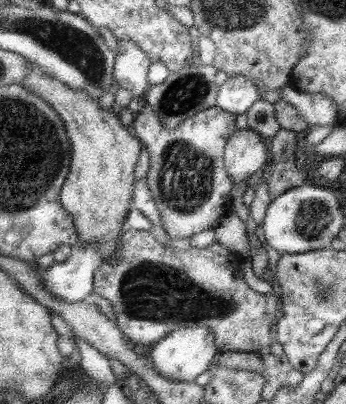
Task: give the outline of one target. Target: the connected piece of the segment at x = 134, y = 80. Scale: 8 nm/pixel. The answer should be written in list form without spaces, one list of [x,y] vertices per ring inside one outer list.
[[[117,40],[116,49],[117,53],[113,52],[112,78],[118,87],[133,95],[127,109],[136,116],[141,111],[141,97],[149,87],[147,71],[151,61],[133,42]]]

